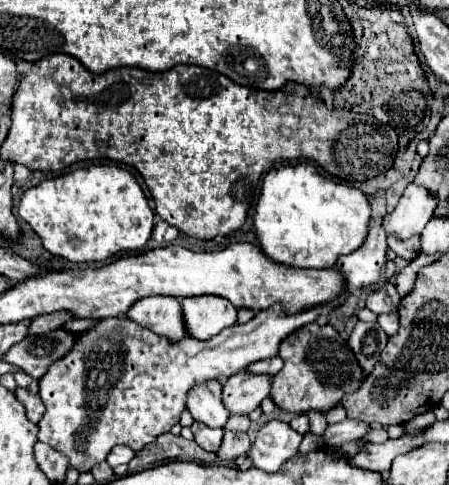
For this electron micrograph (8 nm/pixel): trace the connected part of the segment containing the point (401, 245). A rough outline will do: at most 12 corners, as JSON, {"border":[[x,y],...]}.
{"border":[[388,236],[396,256],[414,260],[420,254],[420,236]]}

